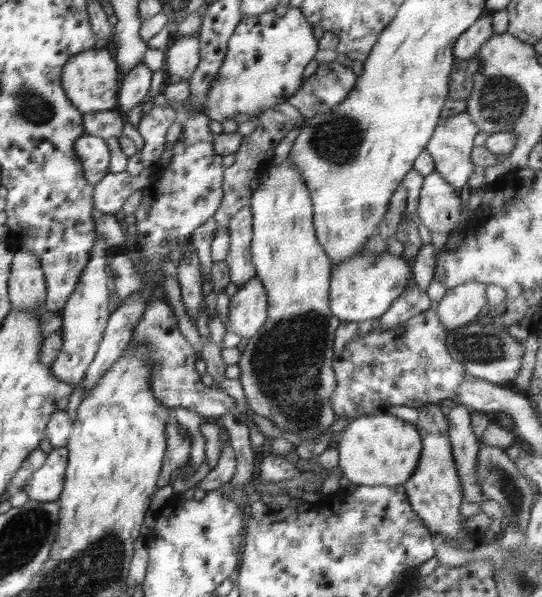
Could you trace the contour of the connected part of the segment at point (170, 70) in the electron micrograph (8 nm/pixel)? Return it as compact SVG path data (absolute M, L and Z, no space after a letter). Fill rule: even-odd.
M199 33L191 36L179 36L165 52L167 76L180 76L188 79L198 67L200 50Z

